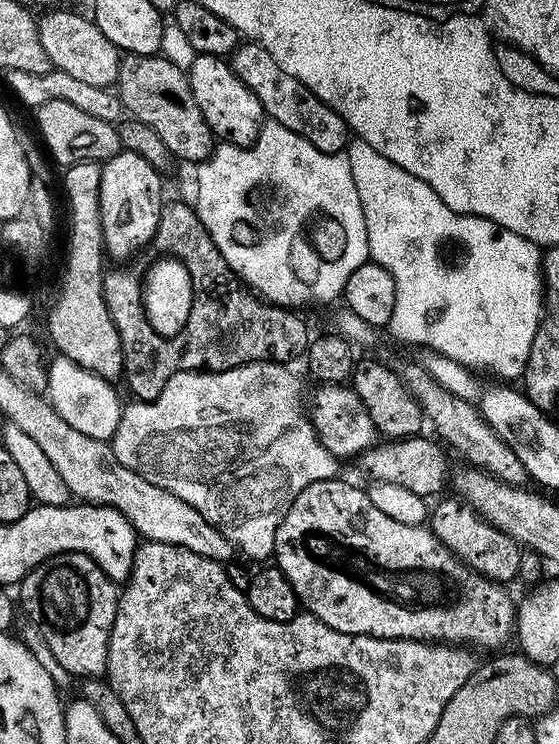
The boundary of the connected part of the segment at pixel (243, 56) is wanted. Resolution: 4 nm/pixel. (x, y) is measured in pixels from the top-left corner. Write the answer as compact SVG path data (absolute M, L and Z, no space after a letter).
M241 43L230 57L230 67L233 74L251 90L254 98L258 98L258 102L264 107L264 115L267 119L277 120L279 124L286 126L286 130L294 130L294 134L306 138L310 146L323 152L343 153L347 149L350 139L348 123L332 108L326 107L305 84L298 82L290 74L286 74L286 70L282 70L282 66L278 66L278 62L274 62L274 58L270 58L270 54L266 54L266 50L259 44Z

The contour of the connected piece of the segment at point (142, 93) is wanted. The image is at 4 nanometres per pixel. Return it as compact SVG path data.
M140 58L136 64L128 65L128 62L121 63L120 75L116 77L114 85L115 95L120 101L121 109L131 119L138 122L146 122L150 130L158 133L158 138L166 142L166 146L171 150L173 157L177 161L189 160L192 166L199 165L212 155L214 147L214 137L206 118L202 118L202 110L198 110L198 102L194 102L194 94L188 85L188 77L183 67L179 68L176 64L171 64L168 60L161 58Z

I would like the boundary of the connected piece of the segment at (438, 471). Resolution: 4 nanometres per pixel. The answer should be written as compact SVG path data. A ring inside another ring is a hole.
M421 434L412 436L409 440L394 440L384 442L384 445L383 443L373 445L360 453L358 457L360 468L369 476L369 481L393 483L425 498L436 495L439 497L441 495L439 492L446 488L450 480L449 453L435 439L427 440L426 437L427 435Z

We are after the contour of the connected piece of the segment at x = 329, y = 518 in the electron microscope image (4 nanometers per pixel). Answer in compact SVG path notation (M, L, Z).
M340 479L319 480L310 486L306 486L306 490L299 492L294 498L290 510L282 518L282 522L278 526L278 534L276 535L275 567L280 568L282 574L286 574L290 586L294 586L294 594L311 615L316 616L322 622L326 622L326 626L330 626L342 634L390 638L391 640L426 640L453 646L467 646L472 650L477 650L476 648L496 648L492 650L500 650L505 647L503 644L508 639L513 639L514 633L517 631L516 612L518 604L515 599L512 601L511 594L504 589L507 587L501 581L486 578L482 574L475 572L469 564L459 560L432 533L431 527L424 524L407 525L396 522L389 515L382 514L382 511L378 510L377 506L374 506L363 487L361 489L355 488L354 485L347 484L346 481Z

